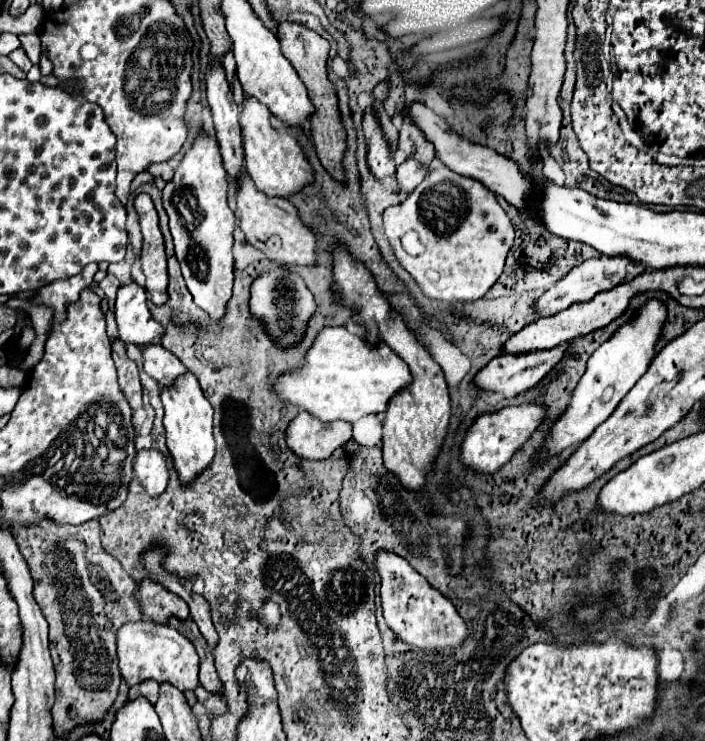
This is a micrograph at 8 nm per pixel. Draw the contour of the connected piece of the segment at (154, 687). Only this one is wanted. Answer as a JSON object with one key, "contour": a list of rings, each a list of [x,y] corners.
{"contour":[[[146,679],[144,683],[136,683],[136,687],[130,687],[128,699],[136,699],[138,695],[144,695],[152,703],[156,703],[156,699],[158,699],[158,683],[154,679]]]}

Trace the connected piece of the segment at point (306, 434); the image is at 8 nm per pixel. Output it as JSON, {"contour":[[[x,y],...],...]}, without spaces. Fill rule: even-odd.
{"contour":[[[300,411],[290,425],[286,427],[286,443],[288,449],[302,459],[328,459],[330,453],[338,447],[342,447],[350,437],[352,437],[352,425],[346,421],[332,421],[332,423],[322,423],[320,419],[312,417],[306,411]]]}

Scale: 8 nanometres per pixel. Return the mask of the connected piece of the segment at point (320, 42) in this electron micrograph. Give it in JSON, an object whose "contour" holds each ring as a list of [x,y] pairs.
{"contour":[[[290,21],[278,23],[278,41],[282,45],[282,53],[286,55],[286,59],[296,67],[298,77],[306,85],[308,97],[314,105],[314,113],[308,117],[308,123],[310,123],[310,137],[314,139],[316,153],[318,153],[322,165],[328,169],[328,173],[332,173],[334,179],[344,179],[342,155],[346,149],[346,133],[340,123],[340,111],[338,111],[338,99],[336,99],[334,85],[326,77],[326,61],[328,61],[330,45],[316,31],[304,27],[300,23],[290,23]]]}

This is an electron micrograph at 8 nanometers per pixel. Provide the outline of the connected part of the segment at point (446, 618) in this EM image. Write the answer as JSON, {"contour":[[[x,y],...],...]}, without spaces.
{"contour":[[[376,551],[374,555],[374,567],[382,579],[382,611],[386,625],[394,631],[396,639],[418,647],[418,649],[446,649],[446,647],[458,647],[468,637],[468,627],[464,619],[458,615],[456,607],[440,595],[434,587],[426,583],[426,579],[406,561],[400,559],[400,555],[394,555],[390,551]]]}

